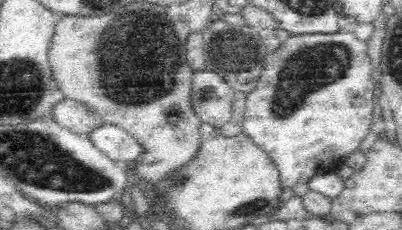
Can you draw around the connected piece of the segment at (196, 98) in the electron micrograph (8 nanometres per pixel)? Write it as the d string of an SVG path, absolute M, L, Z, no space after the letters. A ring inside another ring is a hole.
M211 69L195 71L192 81L192 104L202 121L217 130L231 117L235 89Z

